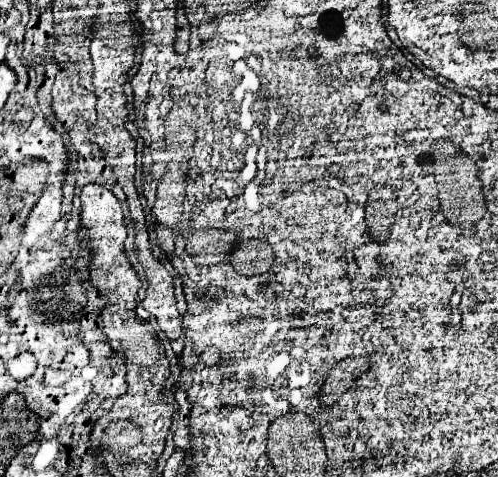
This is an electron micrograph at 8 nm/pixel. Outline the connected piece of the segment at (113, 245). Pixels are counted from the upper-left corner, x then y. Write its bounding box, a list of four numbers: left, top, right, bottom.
[80,183,140,289]

